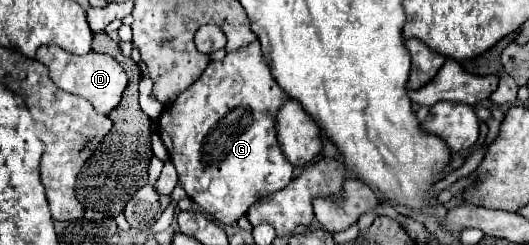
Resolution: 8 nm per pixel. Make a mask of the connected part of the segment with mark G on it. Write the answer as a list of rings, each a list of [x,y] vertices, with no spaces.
[[[253,41],[239,51],[231,51],[223,61],[211,61],[203,75],[185,89],[157,123],[157,133],[165,143],[169,157],[177,169],[179,185],[187,191],[205,215],[219,225],[235,225],[247,209],[269,193],[285,189],[293,179],[293,165],[285,159],[275,137],[275,115],[283,101],[289,97],[275,85],[271,71],[263,59],[259,41]]]

